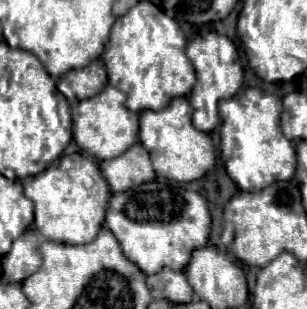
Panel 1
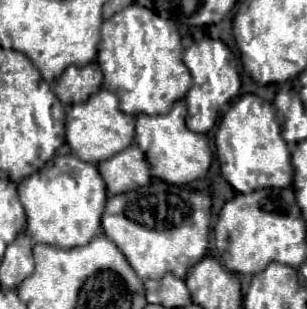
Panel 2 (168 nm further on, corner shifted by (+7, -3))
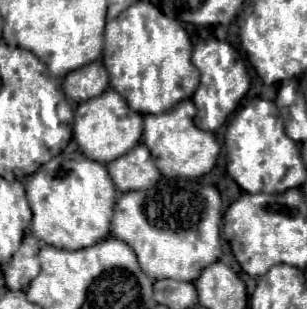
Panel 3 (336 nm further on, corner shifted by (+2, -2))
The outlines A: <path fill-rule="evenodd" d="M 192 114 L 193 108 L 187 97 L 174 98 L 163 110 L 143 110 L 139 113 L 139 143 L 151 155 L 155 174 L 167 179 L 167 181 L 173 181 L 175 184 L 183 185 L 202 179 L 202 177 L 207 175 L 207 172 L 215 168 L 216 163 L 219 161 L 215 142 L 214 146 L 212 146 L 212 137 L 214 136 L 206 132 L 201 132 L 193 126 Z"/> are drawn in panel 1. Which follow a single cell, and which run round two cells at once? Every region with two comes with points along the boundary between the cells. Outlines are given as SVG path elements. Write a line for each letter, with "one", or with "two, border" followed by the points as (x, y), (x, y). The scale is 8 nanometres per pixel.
A: one

